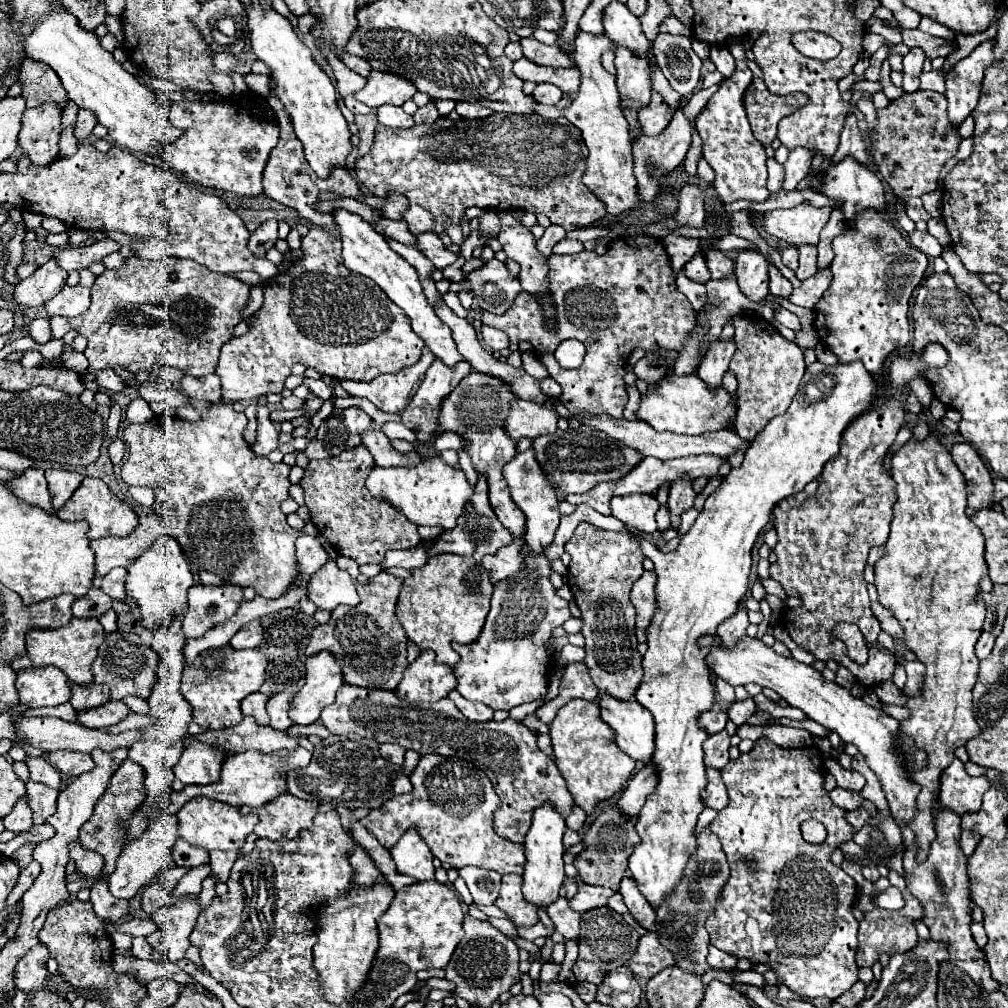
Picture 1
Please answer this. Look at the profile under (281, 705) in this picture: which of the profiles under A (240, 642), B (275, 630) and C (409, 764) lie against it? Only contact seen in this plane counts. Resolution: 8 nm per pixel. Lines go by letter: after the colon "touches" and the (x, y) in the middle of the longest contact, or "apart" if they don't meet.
A: apart
B: touches (281, 690)
C: apart

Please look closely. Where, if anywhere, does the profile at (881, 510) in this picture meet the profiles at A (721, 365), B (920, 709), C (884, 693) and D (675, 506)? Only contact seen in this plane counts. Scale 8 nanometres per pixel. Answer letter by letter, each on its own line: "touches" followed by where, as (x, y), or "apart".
A: apart
B: touches (891, 507)
C: touches (881, 682)
D: apart

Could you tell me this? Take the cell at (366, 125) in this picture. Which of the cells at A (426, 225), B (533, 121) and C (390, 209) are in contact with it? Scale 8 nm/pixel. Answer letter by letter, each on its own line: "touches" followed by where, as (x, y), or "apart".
A: apart
B: touches (372, 144)
C: apart

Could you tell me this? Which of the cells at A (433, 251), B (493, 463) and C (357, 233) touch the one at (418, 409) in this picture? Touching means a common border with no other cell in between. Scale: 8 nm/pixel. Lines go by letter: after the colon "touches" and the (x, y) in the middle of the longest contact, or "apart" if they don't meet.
A: apart
B: touches (445, 396)
C: touches (448, 364)

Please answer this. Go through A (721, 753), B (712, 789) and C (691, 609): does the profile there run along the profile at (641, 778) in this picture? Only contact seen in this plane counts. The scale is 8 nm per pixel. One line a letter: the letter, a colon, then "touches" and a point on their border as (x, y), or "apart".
A: apart
B: apart
C: touches (654, 788)

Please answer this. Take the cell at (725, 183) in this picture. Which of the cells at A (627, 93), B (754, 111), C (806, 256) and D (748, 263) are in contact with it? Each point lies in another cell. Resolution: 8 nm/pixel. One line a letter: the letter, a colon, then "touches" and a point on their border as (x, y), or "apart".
A: apart
B: touches (747, 115)
C: apart
D: apart

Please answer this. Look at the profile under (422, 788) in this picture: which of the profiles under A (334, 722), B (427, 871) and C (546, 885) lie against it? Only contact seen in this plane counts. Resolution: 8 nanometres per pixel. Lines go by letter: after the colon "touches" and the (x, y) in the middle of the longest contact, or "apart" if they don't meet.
A: touches (492, 785)
B: touches (419, 836)
C: touches (525, 858)

